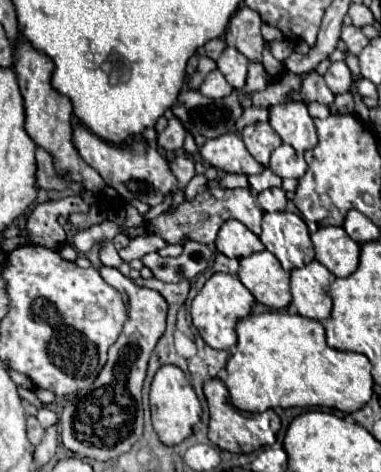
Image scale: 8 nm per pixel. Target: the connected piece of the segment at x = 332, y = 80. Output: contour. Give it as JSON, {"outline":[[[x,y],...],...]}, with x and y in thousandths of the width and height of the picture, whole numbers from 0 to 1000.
{"outline":[[[882,129],[861,142],[856,159],[850,159],[850,172],[861,180],[861,189],[871,197],[908,197],[919,189],[919,176],[924,176],[924,159],[919,159],[919,146],[903,129]]]}

